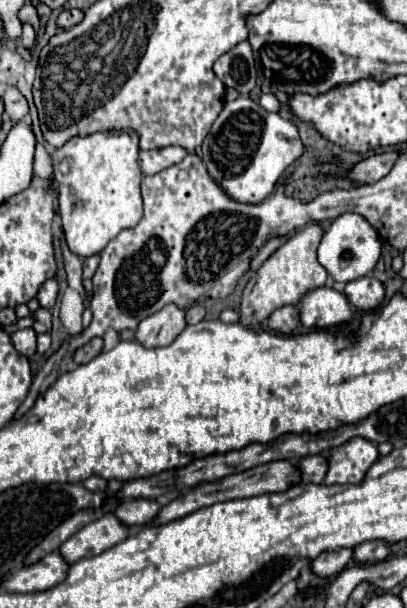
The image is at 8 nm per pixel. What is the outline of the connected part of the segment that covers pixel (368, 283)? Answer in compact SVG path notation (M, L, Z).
M363 276L363 278L351 280L345 284L345 296L349 298L349 302L355 308L359 308L363 312L371 312L381 304L385 290L379 280Z

